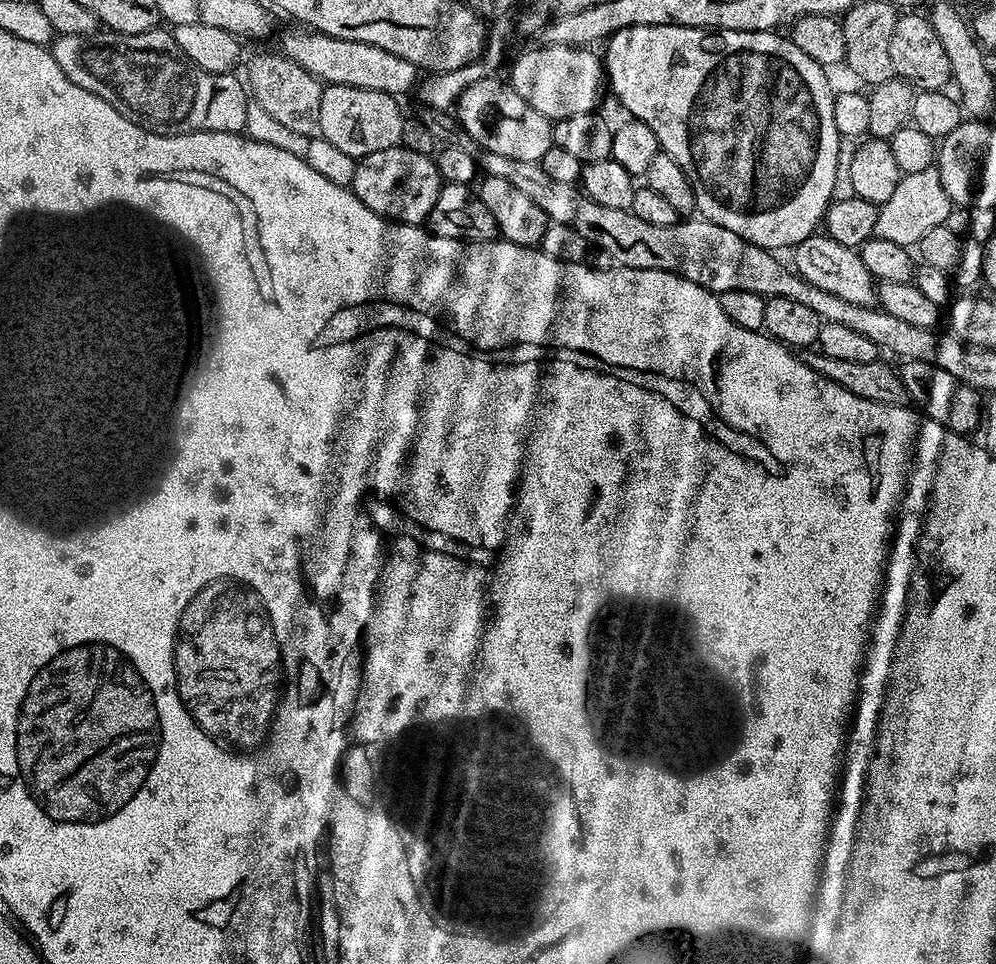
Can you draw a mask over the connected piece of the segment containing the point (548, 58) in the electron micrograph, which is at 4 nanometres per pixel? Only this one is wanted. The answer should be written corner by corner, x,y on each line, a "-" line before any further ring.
546,44
535,46
524,52
512,64
512,89
538,114
547,120
557,121
562,118
574,118
574,114
596,112
596,103
600,100
600,87
606,84
606,73
601,57
588,48
571,48
570,46
554,46

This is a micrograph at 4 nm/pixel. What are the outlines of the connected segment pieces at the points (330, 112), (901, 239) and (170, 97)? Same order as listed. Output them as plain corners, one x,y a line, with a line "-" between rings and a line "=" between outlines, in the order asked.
329,84
322,94
319,135
338,146
338,150
357,158
378,154
378,150
390,150
397,147
402,138
406,116
400,113
400,103
397,97
378,90
=
935,166
918,174
903,174
894,194
878,207
878,222
874,222
875,236
911,249
919,245
922,238
926,238
928,231
942,226
953,207
952,199
948,197
946,190
942,190
942,178
=
157,26
142,34
122,34
107,30
95,30
89,34
57,35
50,45
52,57
62,66
62,74
70,78
82,90
90,90
90,94
98,94
102,102
110,102
122,118
130,118
142,130
177,136
187,132
238,132
243,133
246,126
246,110
250,103
246,84
239,75
209,74
198,66
189,64
178,50
178,42
174,42
171,31

